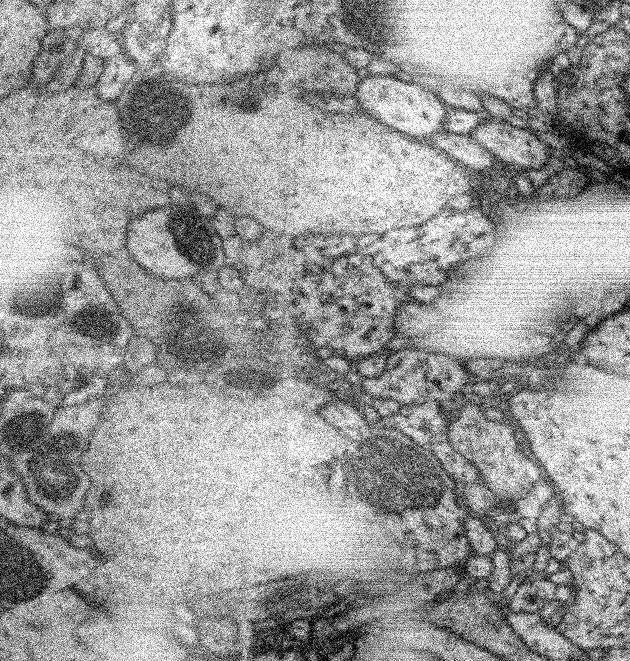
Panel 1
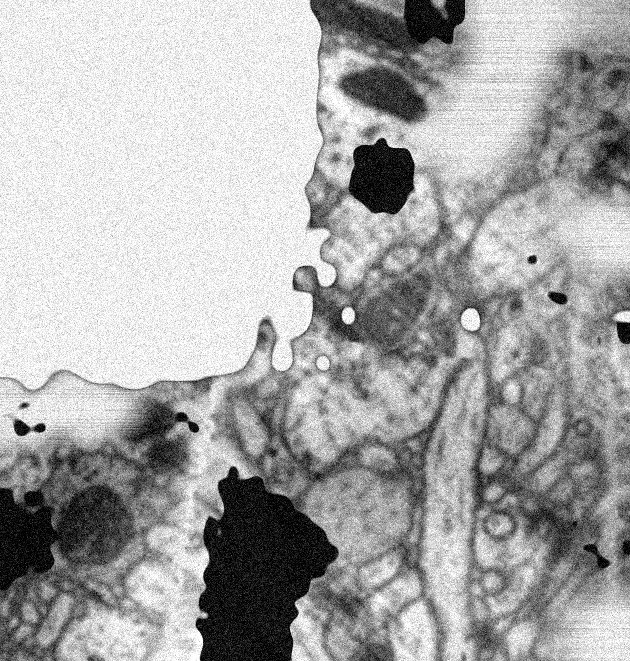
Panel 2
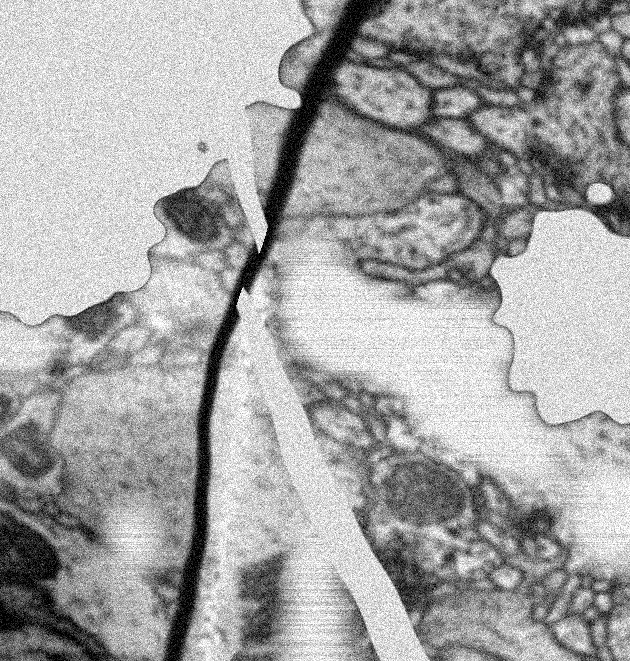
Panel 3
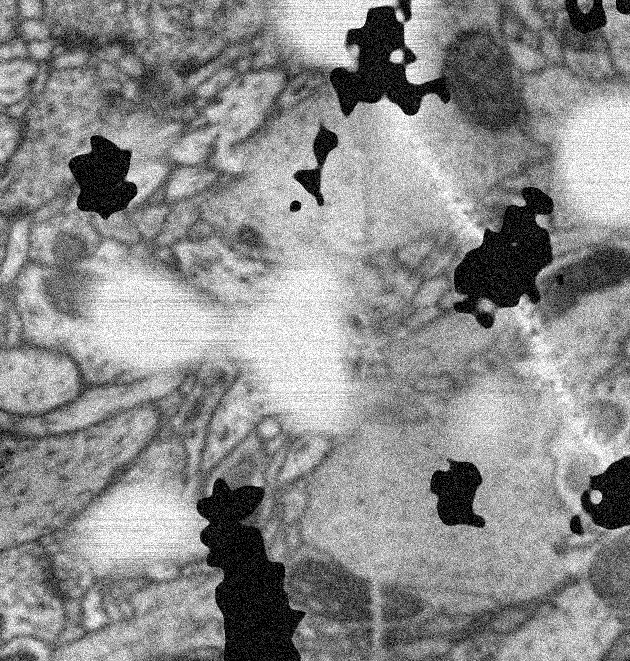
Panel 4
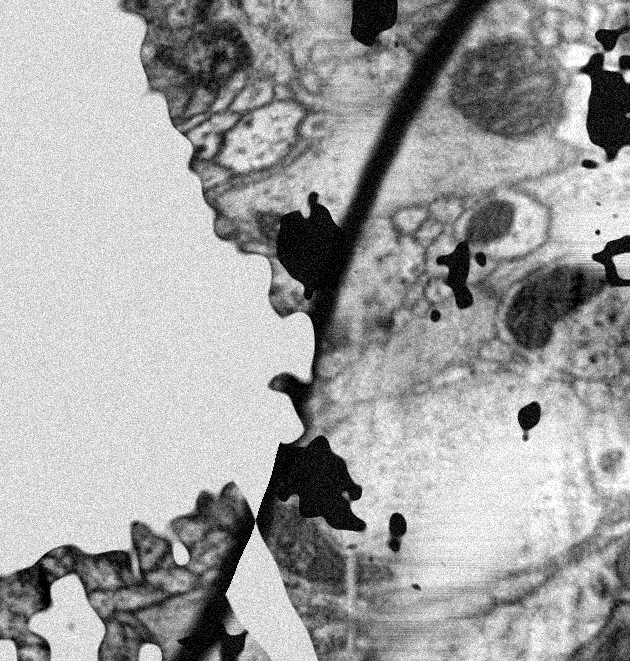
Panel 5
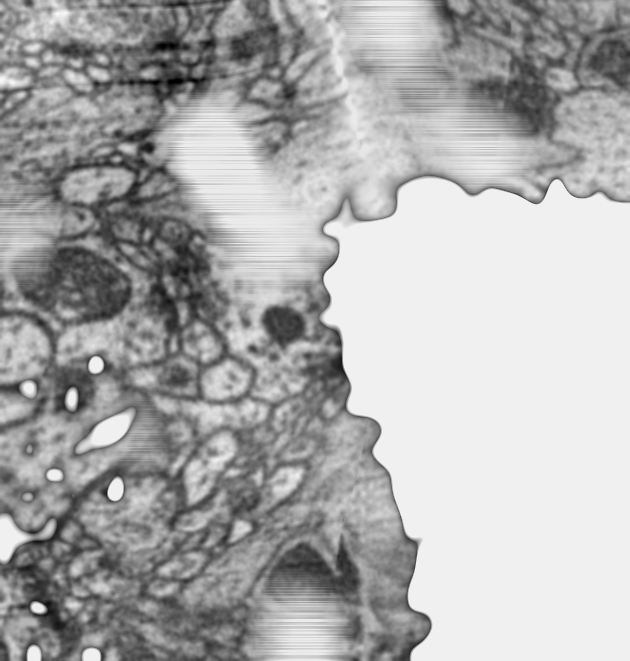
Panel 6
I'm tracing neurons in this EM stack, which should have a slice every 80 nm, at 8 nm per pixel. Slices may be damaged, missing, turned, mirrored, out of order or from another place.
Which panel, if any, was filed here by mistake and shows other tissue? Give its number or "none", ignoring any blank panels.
2

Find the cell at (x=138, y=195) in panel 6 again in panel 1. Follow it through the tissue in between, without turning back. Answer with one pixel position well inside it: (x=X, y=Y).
(x=463, y=148)

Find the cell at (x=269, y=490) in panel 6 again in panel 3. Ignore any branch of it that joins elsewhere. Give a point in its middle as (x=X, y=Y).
(x=346, y=426)

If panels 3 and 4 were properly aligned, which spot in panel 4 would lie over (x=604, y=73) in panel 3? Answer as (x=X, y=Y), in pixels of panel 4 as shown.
(x=50, y=95)

